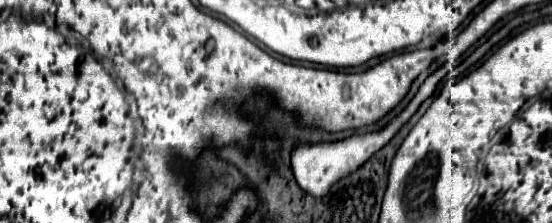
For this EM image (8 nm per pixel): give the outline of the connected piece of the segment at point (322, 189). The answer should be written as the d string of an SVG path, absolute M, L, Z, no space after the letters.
M442 65L436 73L432 73L432 75L422 83L420 91L418 91L416 97L410 101L410 105L408 105L394 121L390 121L382 131L378 131L378 133L368 133L368 135L354 135L354 137L350 137L350 139L336 141L336 143L302 145L302 147L294 149L294 153L292 153L292 171L294 171L294 177L296 177L298 185L300 185L306 193L310 193L312 197L316 197L316 199L326 197L326 195L332 191L332 185L336 185L336 181L342 181L344 177L348 177L348 173L354 173L356 169L360 169L360 165L364 165L364 161L368 161L376 151L380 151L386 143L390 143L390 139L392 139L400 129L406 129L406 125L410 125L410 127L406 129L406 135L402 133L403 142L413 126L419 121L433 102L435 97L432 95L439 94L440 90L436 90L436 88L442 79L446 77L448 71L450 71L449 65Z

